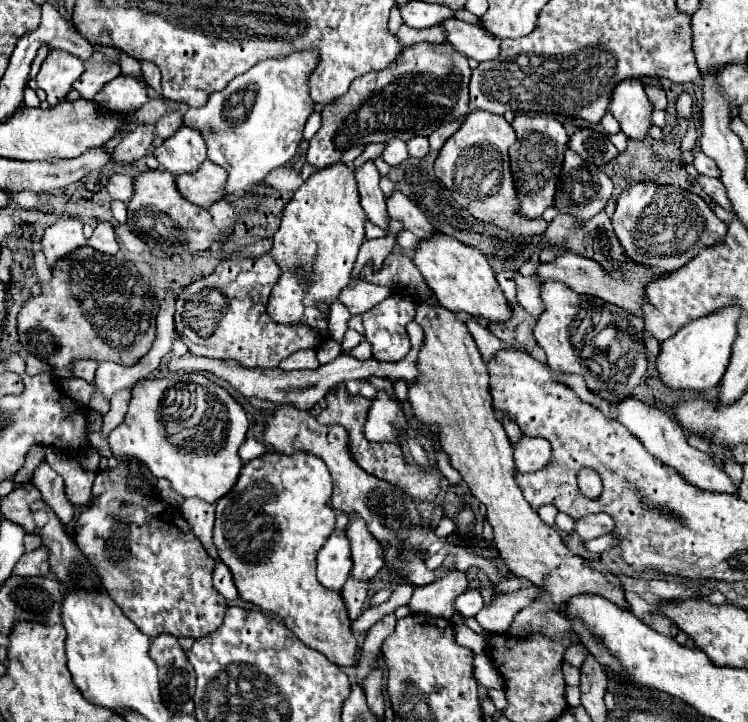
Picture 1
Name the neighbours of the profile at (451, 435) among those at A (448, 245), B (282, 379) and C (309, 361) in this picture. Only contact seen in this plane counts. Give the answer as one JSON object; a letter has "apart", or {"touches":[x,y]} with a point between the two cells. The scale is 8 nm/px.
{"A":{"touches":[444,306]},"B":{"touches":[417,370]},"C":"apart"}

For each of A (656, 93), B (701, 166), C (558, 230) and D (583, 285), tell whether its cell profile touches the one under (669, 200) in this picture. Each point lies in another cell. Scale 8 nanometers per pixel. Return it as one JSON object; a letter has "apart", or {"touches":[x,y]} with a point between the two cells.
{"A":"apart","B":"apart","C":{"touches":[616,236]},"D":{"touches":[642,264]}}

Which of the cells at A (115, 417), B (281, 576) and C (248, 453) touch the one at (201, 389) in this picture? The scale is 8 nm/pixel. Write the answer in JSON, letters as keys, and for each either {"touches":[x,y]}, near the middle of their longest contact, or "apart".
{"A":{"touches":[124,416]},"B":{"touches":[233,485]},"C":{"touches":[239,449]}}

